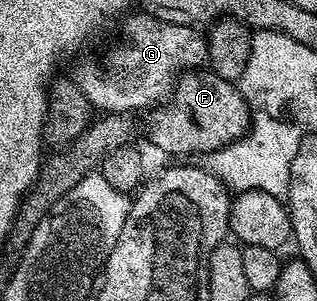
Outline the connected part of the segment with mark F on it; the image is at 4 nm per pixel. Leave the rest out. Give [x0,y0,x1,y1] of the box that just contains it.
[146,68,250,156]

